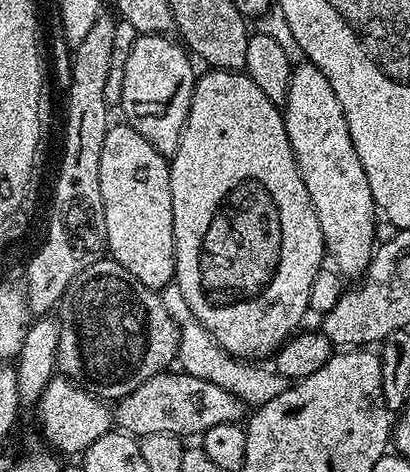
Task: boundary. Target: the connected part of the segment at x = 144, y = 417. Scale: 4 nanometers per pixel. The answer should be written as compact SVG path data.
M164 371L145 379L141 387L119 398L113 409L113 421L122 432L136 439L154 433L172 433L177 438L188 439L194 433L202 435L209 427L217 427L217 423L238 422L243 412L243 402L215 383L182 371Z

